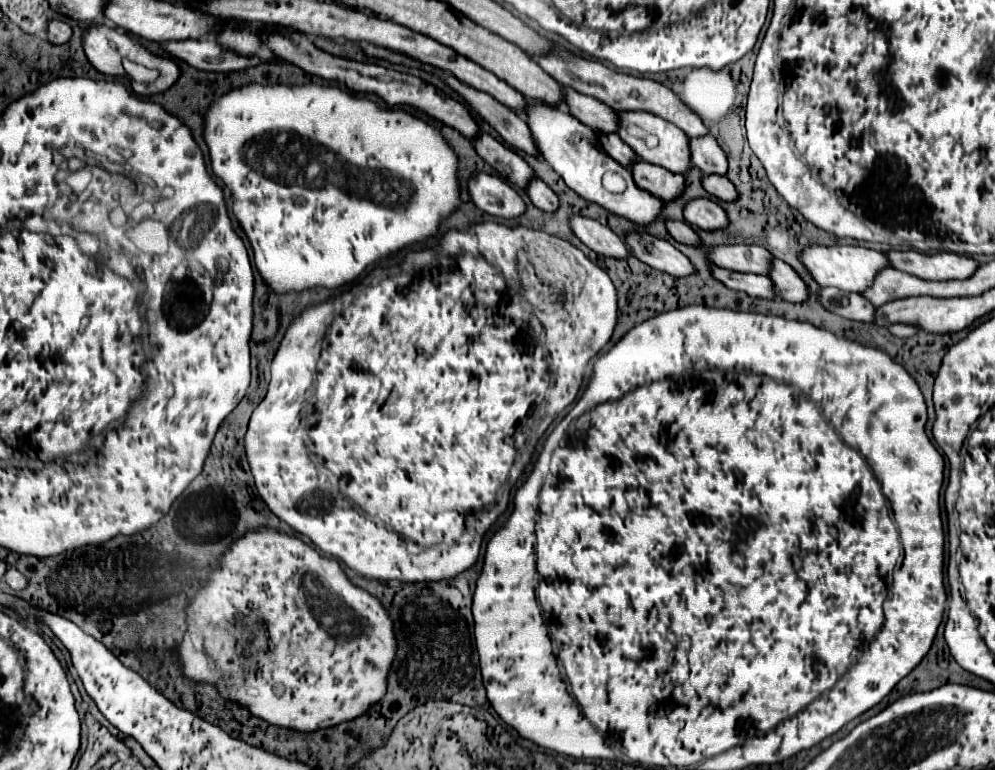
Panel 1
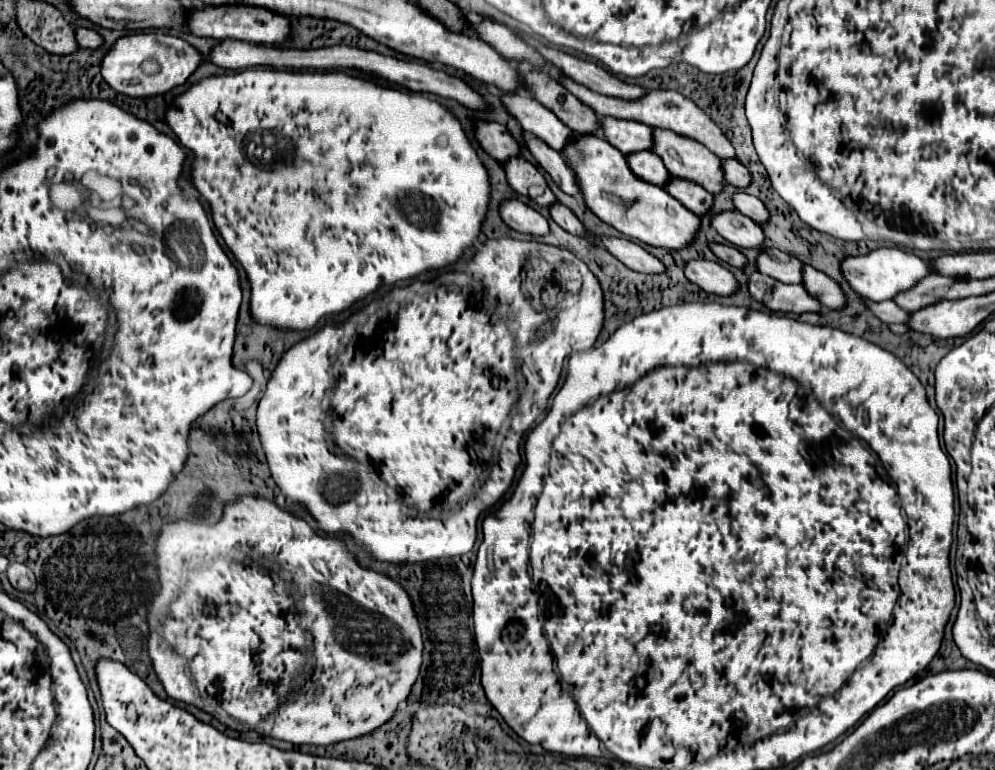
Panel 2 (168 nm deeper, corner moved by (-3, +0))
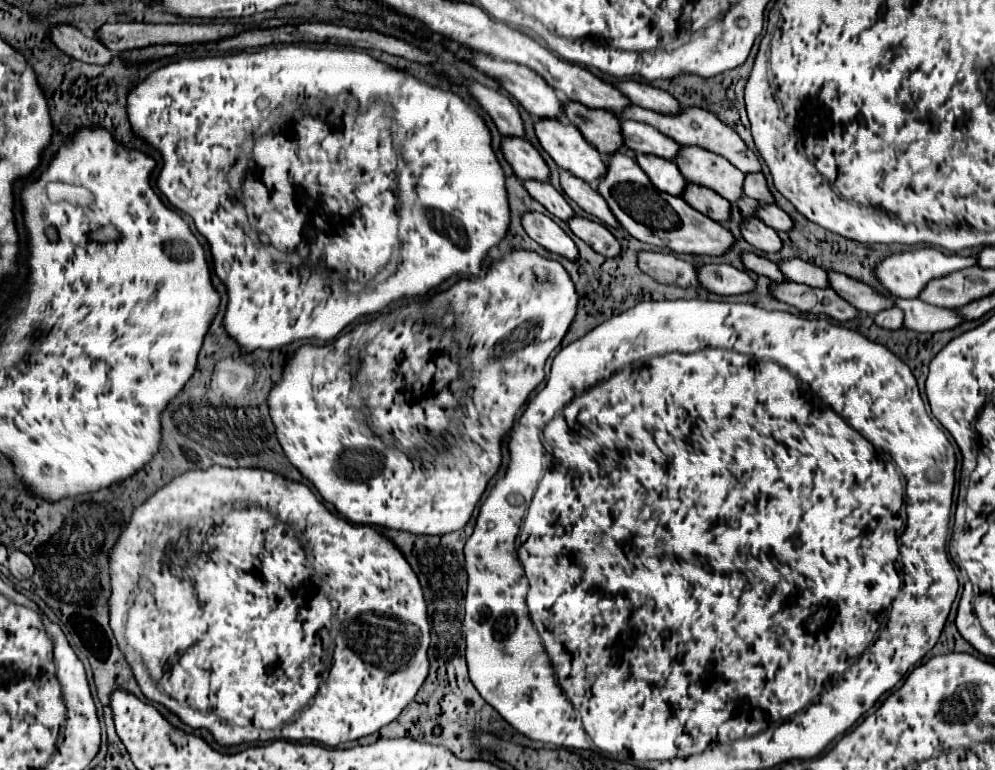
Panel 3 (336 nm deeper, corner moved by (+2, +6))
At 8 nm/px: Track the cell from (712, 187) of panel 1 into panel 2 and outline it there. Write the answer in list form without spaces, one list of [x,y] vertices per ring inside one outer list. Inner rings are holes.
[[[746,192],[736,194],[734,204],[736,204],[736,210],[740,210],[744,216],[752,218],[758,224],[766,224],[770,220],[770,214],[768,214],[768,208],[764,206],[764,202],[760,202],[758,198],[754,198]]]

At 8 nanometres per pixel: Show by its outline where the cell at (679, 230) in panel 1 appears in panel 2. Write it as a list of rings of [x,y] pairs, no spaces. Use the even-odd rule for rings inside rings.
[[[710,244],[712,252],[726,264],[736,266],[736,268],[744,268],[748,264],[748,258],[734,246],[724,246],[724,244]]]

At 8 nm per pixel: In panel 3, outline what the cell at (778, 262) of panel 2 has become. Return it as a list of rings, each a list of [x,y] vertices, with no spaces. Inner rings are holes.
[[[791,258],[791,260],[779,260],[777,262],[781,274],[789,280],[789,282],[799,282],[799,284],[807,284],[813,288],[827,288],[827,276],[823,268],[817,268],[801,258]]]

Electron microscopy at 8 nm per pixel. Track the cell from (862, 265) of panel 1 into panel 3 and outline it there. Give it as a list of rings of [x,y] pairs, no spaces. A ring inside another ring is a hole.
[[[917,248],[917,250],[903,250],[903,252],[895,252],[887,258],[883,258],[875,268],[873,274],[875,278],[883,284],[883,288],[891,294],[891,296],[899,296],[899,298],[917,298],[917,294],[923,290],[923,286],[927,284],[927,280],[951,274],[955,270],[967,268],[967,266],[975,266],[973,258],[963,258],[957,254],[943,254],[935,248]]]

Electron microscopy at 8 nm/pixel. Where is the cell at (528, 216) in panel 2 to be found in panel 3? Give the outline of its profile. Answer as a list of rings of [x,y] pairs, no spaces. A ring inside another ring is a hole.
[[[525,212],[521,216],[521,224],[523,230],[549,252],[561,254],[569,260],[577,260],[577,248],[573,240],[549,216],[539,212]]]

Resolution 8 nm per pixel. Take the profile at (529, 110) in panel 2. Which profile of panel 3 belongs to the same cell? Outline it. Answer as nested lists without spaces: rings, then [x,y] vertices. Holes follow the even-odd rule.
[[[539,118],[533,122],[533,130],[535,130],[543,150],[557,162],[557,166],[573,172],[575,176],[583,178],[585,182],[589,182],[589,184],[597,182],[599,176],[603,176],[603,172],[607,170],[605,156],[599,150],[595,150],[571,122],[559,120],[559,118]]]

